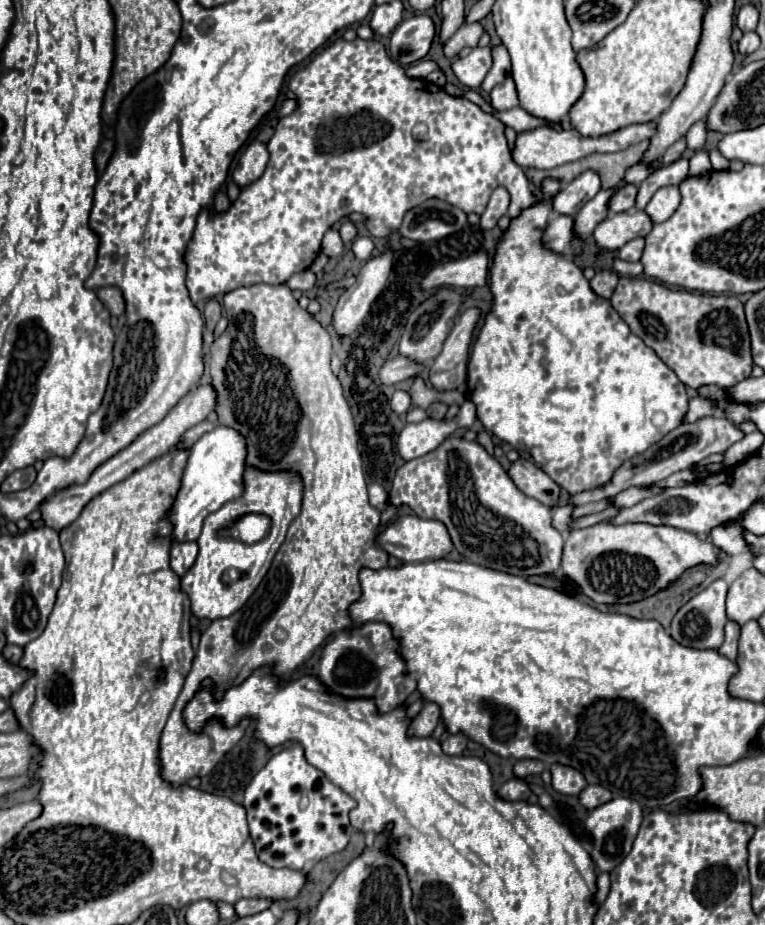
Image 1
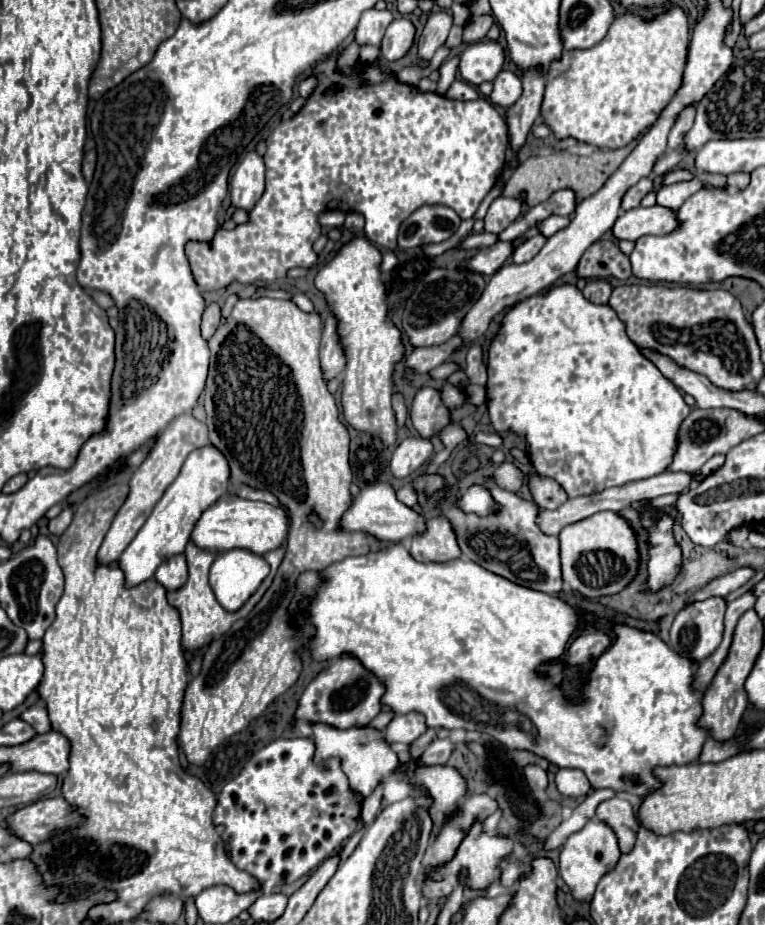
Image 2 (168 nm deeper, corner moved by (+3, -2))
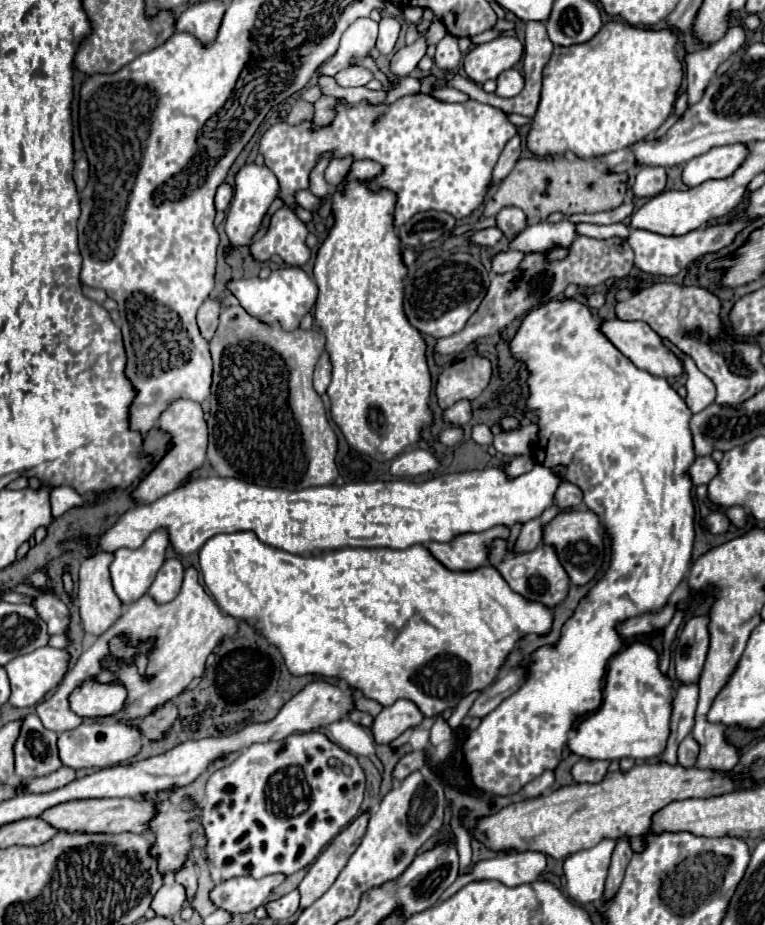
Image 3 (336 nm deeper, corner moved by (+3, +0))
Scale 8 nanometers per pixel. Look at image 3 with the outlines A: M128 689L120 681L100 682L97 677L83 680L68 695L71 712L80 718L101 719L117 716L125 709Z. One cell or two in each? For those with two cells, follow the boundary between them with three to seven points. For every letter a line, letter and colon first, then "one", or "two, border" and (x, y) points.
A: one

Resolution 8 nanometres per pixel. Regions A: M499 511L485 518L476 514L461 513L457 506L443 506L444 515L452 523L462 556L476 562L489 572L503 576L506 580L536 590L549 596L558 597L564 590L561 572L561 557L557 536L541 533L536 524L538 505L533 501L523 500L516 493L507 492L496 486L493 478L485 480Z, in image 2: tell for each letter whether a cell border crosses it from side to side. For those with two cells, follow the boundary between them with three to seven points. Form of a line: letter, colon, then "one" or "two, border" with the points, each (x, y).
A: one

